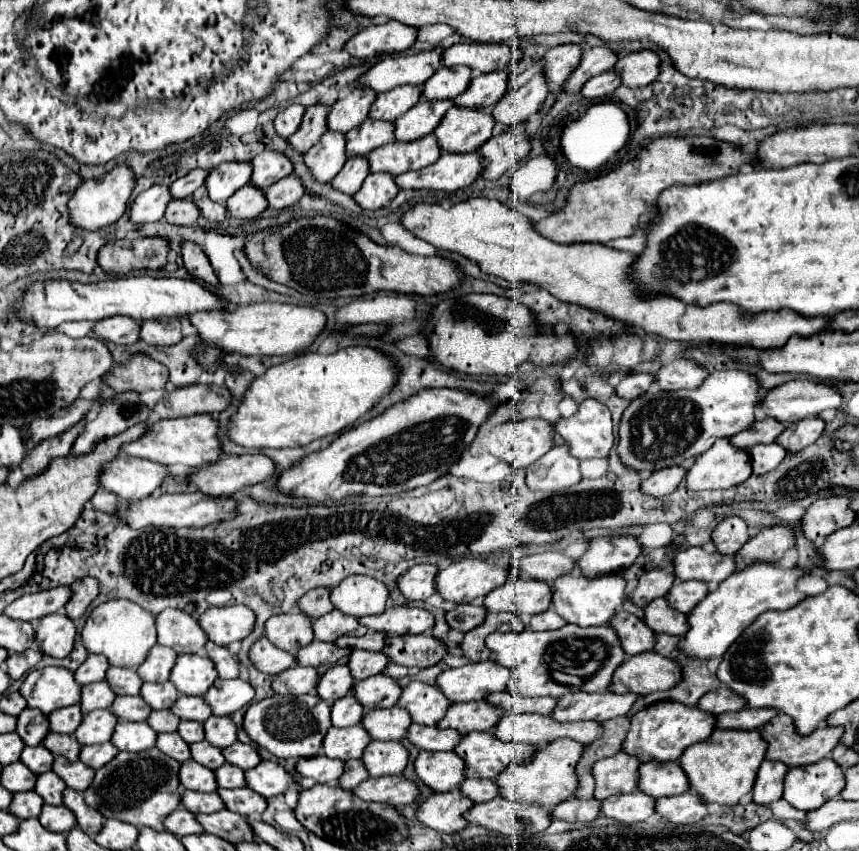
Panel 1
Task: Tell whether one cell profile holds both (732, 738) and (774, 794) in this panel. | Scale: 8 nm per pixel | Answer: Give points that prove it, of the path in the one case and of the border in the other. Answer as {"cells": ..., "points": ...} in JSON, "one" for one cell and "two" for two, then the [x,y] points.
{"cells":"two","points":[[752,792],[754,782],[757,778],[759,767],[761,766],[761,763],[764,760],[766,760]]}

